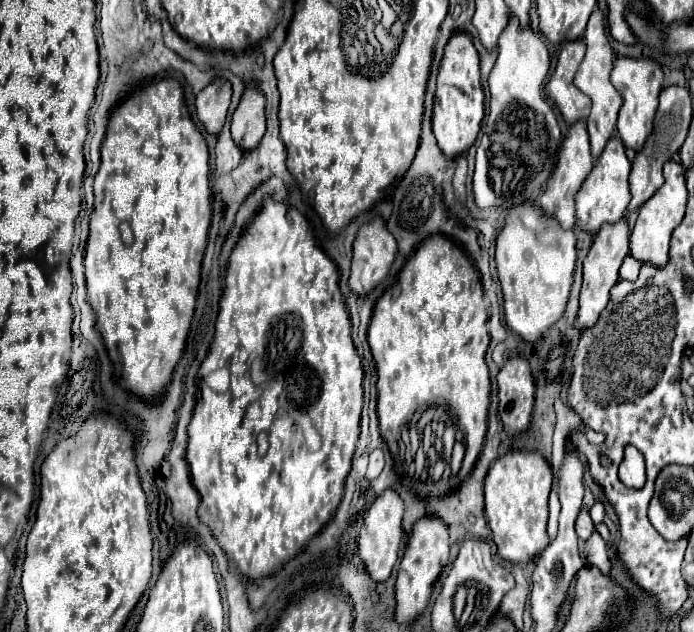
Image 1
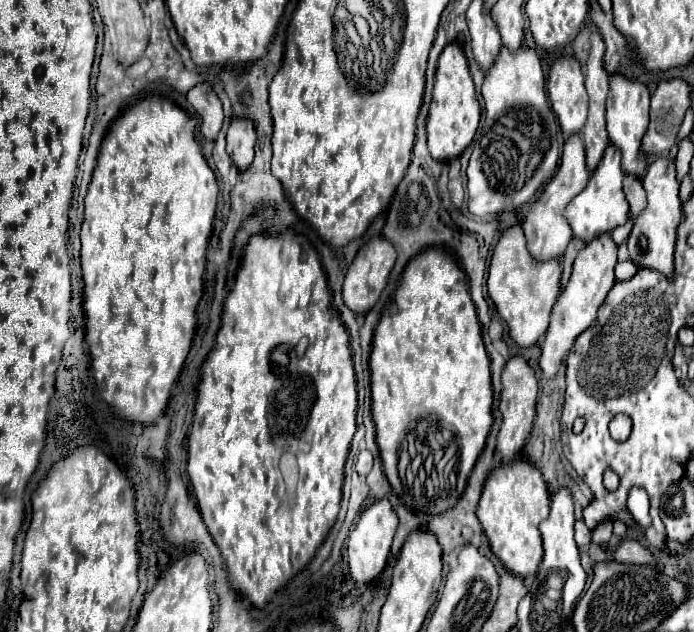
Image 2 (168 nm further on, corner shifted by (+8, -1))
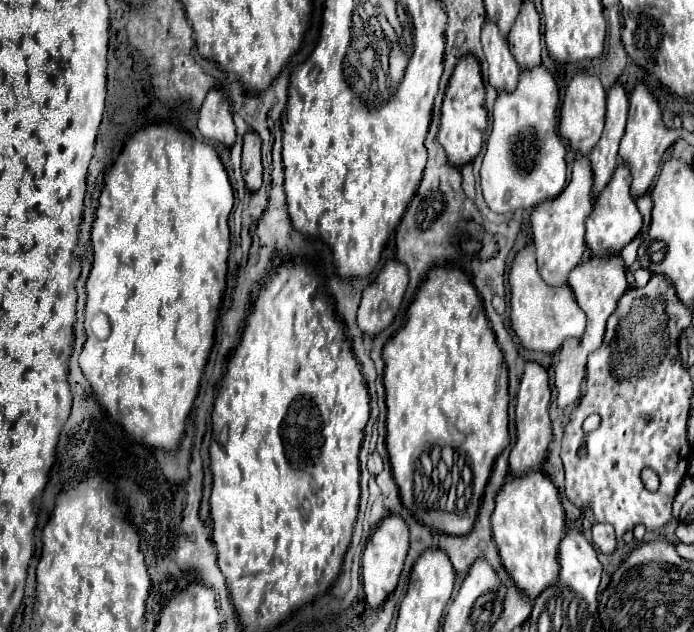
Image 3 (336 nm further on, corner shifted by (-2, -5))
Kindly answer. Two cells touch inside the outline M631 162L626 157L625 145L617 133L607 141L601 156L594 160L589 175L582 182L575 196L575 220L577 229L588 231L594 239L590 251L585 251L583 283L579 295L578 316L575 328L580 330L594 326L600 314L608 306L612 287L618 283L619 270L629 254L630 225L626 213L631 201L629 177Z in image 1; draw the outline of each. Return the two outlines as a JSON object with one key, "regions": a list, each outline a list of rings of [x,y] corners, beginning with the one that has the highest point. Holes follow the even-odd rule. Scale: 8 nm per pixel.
{"regions":[[[[617,133],[607,141],[601,156],[594,160],[589,175],[582,182],[575,196],[575,220],[577,229],[588,231],[589,236],[595,235],[604,224],[613,224],[625,217],[631,201],[629,177],[631,162],[626,157],[625,145]]],[[[621,217],[621,220],[613,224],[604,224],[591,239],[594,239],[590,251],[585,251],[583,283],[579,295],[578,316],[575,318],[575,328],[580,330],[594,326],[600,314],[608,306],[609,294],[612,287],[618,283],[619,270],[623,260],[629,254],[630,225],[628,217]]]]}

